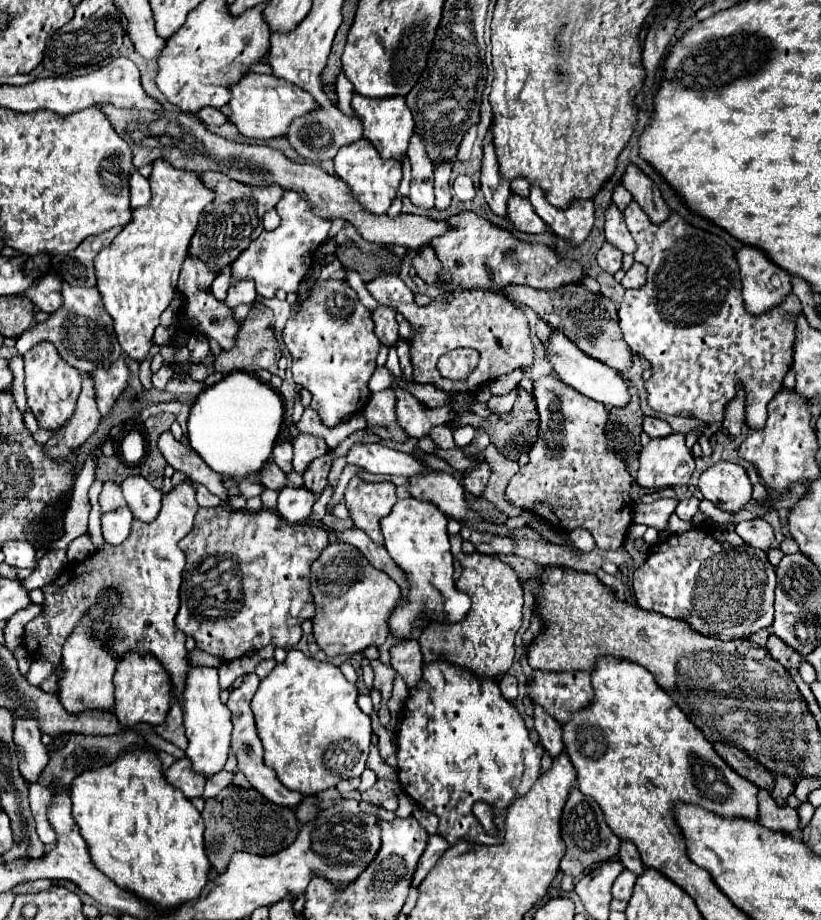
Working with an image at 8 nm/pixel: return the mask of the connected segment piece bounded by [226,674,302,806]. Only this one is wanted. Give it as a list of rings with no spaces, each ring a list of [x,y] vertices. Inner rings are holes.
[[[248,674],[244,676],[244,682],[240,688],[232,690],[230,692],[230,698],[226,702],[226,706],[230,708],[232,712],[232,724],[234,724],[234,730],[232,730],[232,752],[236,754],[238,758],[238,770],[248,778],[248,782],[262,794],[266,796],[268,800],[280,804],[280,806],[298,806],[300,800],[302,800],[302,794],[300,792],[292,792],[288,790],[276,776],[276,772],[272,768],[268,768],[262,760],[262,742],[260,742],[260,736],[256,734],[256,722],[252,720],[252,708],[250,708],[250,702],[258,690],[258,684],[260,684],[260,678],[256,674]]]

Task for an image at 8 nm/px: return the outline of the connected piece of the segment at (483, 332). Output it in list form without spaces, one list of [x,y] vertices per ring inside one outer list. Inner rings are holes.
[[[382,274],[380,278],[366,282],[366,290],[380,304],[396,308],[396,312],[406,316],[408,322],[414,326],[416,336],[410,340],[410,346],[412,346],[412,366],[414,366],[414,380],[416,382],[432,382],[434,386],[438,386],[450,394],[476,392],[488,380],[492,382],[498,376],[508,374],[514,368],[524,368],[532,362],[534,346],[528,336],[530,334],[528,320],[510,300],[506,300],[504,296],[500,296],[492,290],[486,290],[486,288],[456,290],[456,292],[446,294],[446,298],[434,298],[424,308],[420,308],[414,302],[410,292],[406,294],[406,298],[402,296],[404,294],[402,290],[408,290],[408,288],[398,274]],[[460,346],[468,346],[468,348],[474,348],[480,352],[480,362],[474,370],[474,386],[470,386],[466,380],[460,380],[460,382],[446,380],[436,370],[438,358],[444,352],[460,348]]]

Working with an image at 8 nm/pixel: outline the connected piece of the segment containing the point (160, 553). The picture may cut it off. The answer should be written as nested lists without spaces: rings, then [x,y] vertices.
[[[186,478],[186,482],[164,494],[160,514],[154,522],[132,522],[132,532],[122,544],[112,546],[106,542],[78,566],[68,564],[52,584],[42,588],[46,596],[44,614],[26,624],[24,646],[28,648],[30,658],[38,660],[46,656],[54,666],[58,666],[64,640],[78,620],[98,600],[102,590],[116,588],[122,596],[122,604],[108,618],[108,624],[98,628],[98,636],[106,636],[106,644],[118,658],[130,650],[152,652],[168,670],[174,692],[178,694],[188,672],[188,652],[184,648],[186,636],[174,622],[180,604],[178,590],[184,570],[184,552],[178,542],[192,530],[196,510],[196,488],[194,482]]]

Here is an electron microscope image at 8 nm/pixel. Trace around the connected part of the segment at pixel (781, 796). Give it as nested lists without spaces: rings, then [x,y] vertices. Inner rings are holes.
[[[776,776],[776,788],[772,792],[772,798],[776,800],[776,804],[784,806],[786,796],[792,794],[792,792],[794,792],[794,782],[788,780],[788,778],[784,778],[784,776]]]

